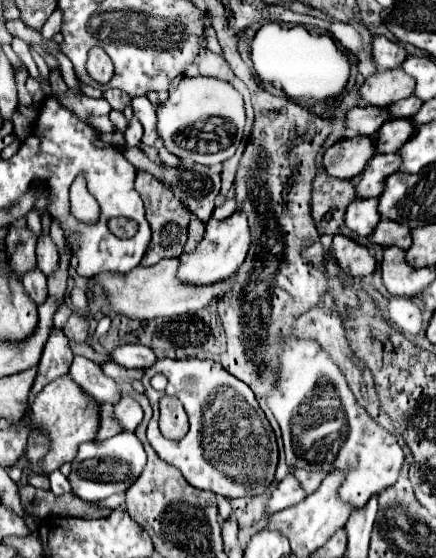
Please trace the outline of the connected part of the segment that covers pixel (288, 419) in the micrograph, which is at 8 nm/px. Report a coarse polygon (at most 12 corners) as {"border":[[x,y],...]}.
{"border":[[282,341],[270,407],[290,467],[362,507],[402,447],[318,341]]}

